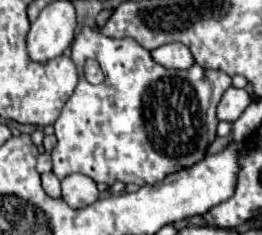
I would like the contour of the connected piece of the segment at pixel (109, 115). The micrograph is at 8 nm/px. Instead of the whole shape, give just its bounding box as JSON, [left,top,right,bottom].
[50,26,231,184]

